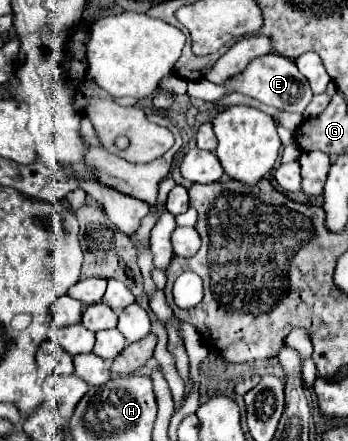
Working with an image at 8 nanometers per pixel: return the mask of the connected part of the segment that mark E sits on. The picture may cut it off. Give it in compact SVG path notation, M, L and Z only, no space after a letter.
M268 54L262 58L256 58L244 72L232 76L230 80L226 80L226 84L212 84L208 80L198 80L198 82L188 82L188 96L190 98L202 98L208 102L216 102L226 94L232 92L240 92L246 94L266 106L274 106L278 110L286 110L286 112L296 112L302 114L304 108L310 104L312 100L312 90L308 80L298 72L294 60L280 56L280 54Z

